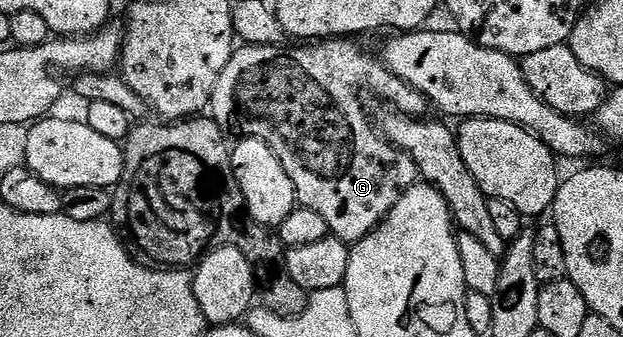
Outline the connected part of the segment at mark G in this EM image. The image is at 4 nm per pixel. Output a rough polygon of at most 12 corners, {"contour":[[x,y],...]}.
{"contour":[[350,37],[239,46],[209,118],[267,143],[347,245],[420,179],[358,91],[428,101]]}

